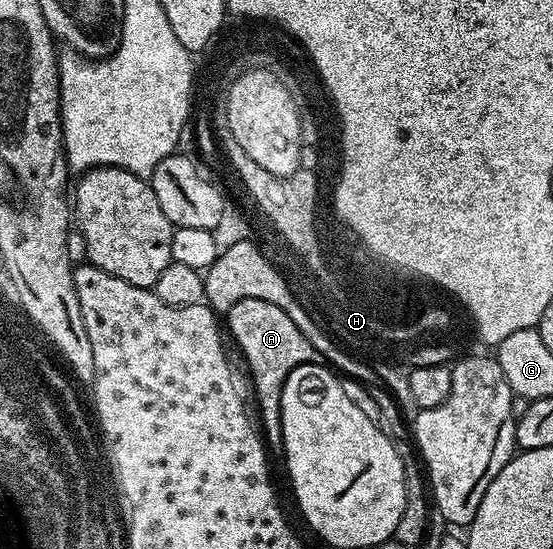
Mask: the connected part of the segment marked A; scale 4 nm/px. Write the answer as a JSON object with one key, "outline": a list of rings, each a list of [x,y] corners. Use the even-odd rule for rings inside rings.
{"outline":[[[234,307],[226,314],[226,329],[232,332],[248,369],[252,372],[252,385],[256,388],[256,401],[260,404],[260,421],[262,437],[269,446],[283,446],[284,432],[280,426],[280,396],[284,390],[286,379],[292,365],[292,347],[311,347],[306,345],[306,339],[298,335],[298,327],[290,325],[286,319],[242,319],[242,313],[236,313]],[[228,321],[228,325],[227,325]],[[264,424],[264,429],[263,425]]]}

